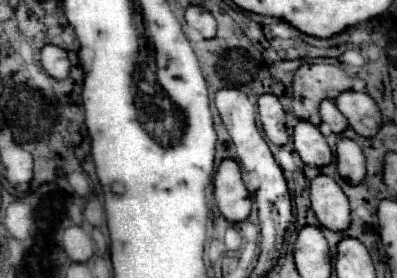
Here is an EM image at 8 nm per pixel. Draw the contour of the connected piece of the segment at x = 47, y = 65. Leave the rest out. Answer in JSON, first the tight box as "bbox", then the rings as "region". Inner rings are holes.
{"bbox":[41,44,69,80],"region":[[[47,44],[43,50],[41,50],[41,66],[43,70],[57,78],[57,80],[63,80],[69,76],[69,60],[67,60],[67,52],[61,50],[59,46],[53,46],[53,44]]]}

